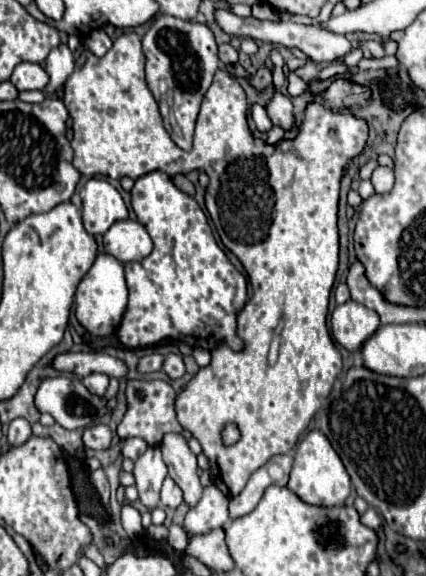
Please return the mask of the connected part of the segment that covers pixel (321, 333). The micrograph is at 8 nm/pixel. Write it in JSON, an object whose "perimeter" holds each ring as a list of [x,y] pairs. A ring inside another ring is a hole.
{"perimeter":[[[135,32],[118,36],[112,48],[100,58],[84,48],[76,60],[76,70],[64,84],[62,96],[72,116],[74,166],[80,174],[102,174],[112,180],[120,180],[122,176],[136,180],[154,170],[162,170],[168,176],[204,170],[210,176],[210,186],[206,188],[206,208],[222,244],[242,262],[254,292],[236,318],[236,332],[244,340],[244,350],[232,352],[228,344],[218,344],[212,350],[210,364],[200,368],[198,374],[182,388],[174,406],[182,428],[202,444],[202,452],[210,462],[212,482],[222,494],[238,496],[254,470],[266,464],[272,456],[288,454],[296,446],[300,434],[308,428],[310,420],[328,398],[336,376],[342,372],[342,356],[326,328],[329,298],[338,270],[338,190],[344,166],[364,150],[368,126],[362,118],[340,114],[336,108],[366,106],[372,92],[366,86],[336,78],[332,86],[322,96],[316,96],[316,100],[306,108],[298,136],[294,140],[280,140],[278,144],[268,146],[262,140],[256,140],[248,128],[246,94],[242,86],[226,70],[218,70],[202,100],[194,130],[194,146],[190,152],[184,152],[172,142],[162,124],[158,104],[144,80],[144,62],[146,58],[140,46],[140,36]],[[278,330],[278,360],[270,366],[268,350]],[[226,424],[236,424],[240,430],[240,440],[232,446],[222,442],[222,430]]]}

